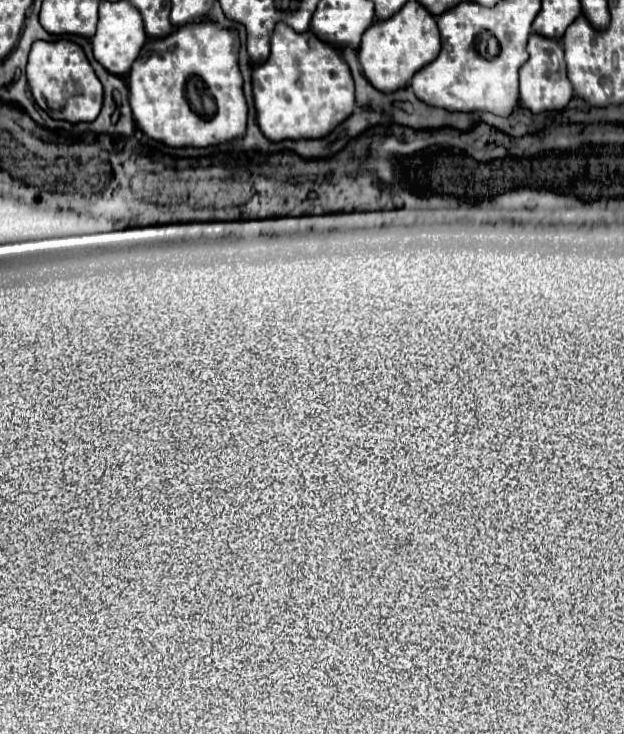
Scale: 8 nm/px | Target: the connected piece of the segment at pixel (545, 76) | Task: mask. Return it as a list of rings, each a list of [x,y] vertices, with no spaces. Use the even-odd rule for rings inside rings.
[[[531,34],[527,52],[529,52],[529,60],[519,70],[521,104],[529,108],[533,114],[541,114],[547,110],[563,110],[573,96],[573,86],[567,78],[567,66],[563,60],[561,44],[557,40],[551,40],[539,34]]]

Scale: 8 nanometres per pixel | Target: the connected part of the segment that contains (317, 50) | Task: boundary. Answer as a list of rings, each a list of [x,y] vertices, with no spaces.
[[[279,22],[271,36],[271,56],[252,74],[257,124],[273,140],[323,138],[339,126],[355,108],[353,78],[341,54],[330,44],[321,42],[311,30],[295,32]]]

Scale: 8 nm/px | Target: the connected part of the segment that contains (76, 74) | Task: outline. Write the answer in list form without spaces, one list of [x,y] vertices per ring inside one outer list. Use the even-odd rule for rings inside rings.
[[[69,40],[35,42],[29,52],[27,82],[35,102],[53,118],[67,122],[93,122],[103,104],[103,86],[95,76],[81,46]]]

